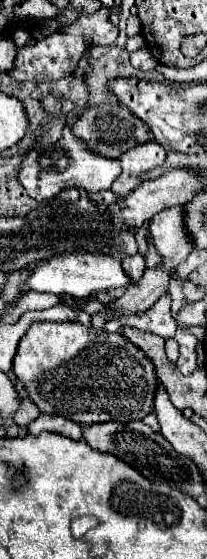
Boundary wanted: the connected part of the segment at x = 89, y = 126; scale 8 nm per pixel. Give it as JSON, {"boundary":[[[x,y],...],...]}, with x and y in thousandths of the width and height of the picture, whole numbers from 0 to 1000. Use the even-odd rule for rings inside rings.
{"boundary":[[[478,186],[478,190],[420,193],[391,204],[391,211],[362,218],[353,236],[362,243],[401,243],[401,250],[420,250],[440,265],[459,265],[459,272],[517,283],[575,283],[614,265],[729,250],[729,236],[691,222],[691,215],[671,215],[633,197],[594,190],[546,190],[546,186]]]}

